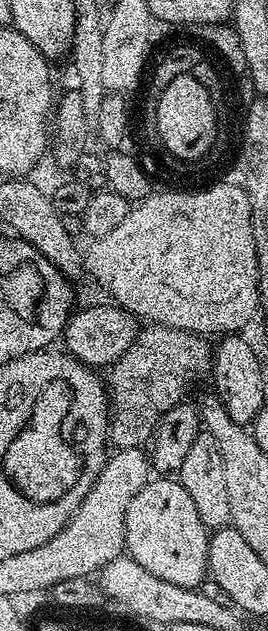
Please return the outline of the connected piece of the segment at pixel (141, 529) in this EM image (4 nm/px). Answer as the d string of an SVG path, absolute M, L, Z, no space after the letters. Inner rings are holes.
M153 478L135 494L131 506L127 506L125 519L125 546L128 555L143 570L155 574L155 578L163 578L163 582L171 582L180 588L197 588L201 579L206 579L209 563L207 562L207 546L210 533L203 526L199 514L195 511L195 502L191 502L191 494L173 478Z

